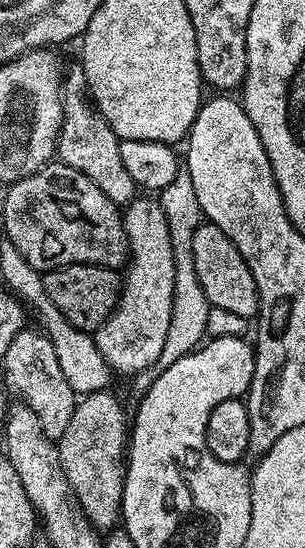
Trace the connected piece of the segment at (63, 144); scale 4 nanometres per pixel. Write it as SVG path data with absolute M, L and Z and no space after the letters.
M81 64L67 68L64 73L64 92L62 95L62 130L58 136L56 157L59 162L76 171L80 171L108 195L115 205L125 207L134 200L136 186L132 175L124 168L120 160L119 138L112 131L112 127L95 110L86 87L86 77L82 73Z

